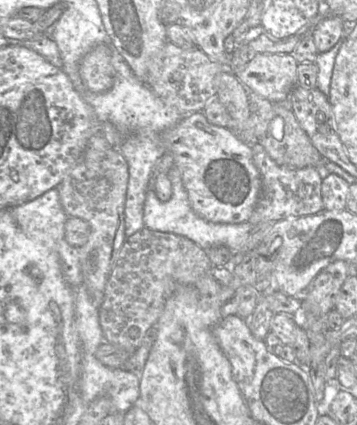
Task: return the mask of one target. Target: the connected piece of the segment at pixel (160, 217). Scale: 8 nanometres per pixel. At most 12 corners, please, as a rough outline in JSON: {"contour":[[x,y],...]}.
{"contour":[[180,171],[168,172],[161,202],[149,178],[144,227],[183,236],[203,249],[240,254],[253,225],[214,223],[194,212]]}

